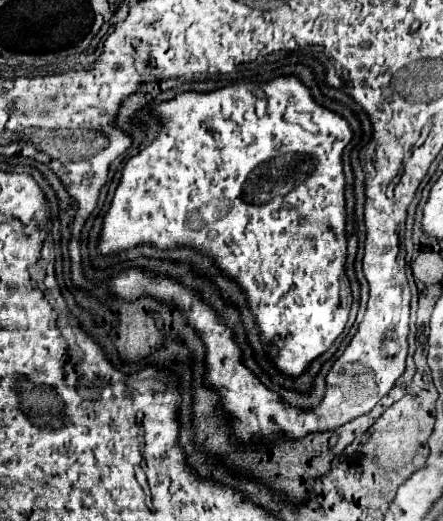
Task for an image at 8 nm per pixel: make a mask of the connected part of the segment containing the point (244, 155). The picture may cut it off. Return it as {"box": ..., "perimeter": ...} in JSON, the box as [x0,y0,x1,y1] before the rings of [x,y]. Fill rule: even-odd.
{"box":[97,76,353,378],"perimeter":[[[277,76],[277,78],[263,82],[263,84],[255,84],[255,82],[233,84],[233,86],[213,90],[213,92],[181,92],[175,98],[157,104],[151,110],[151,116],[159,118],[161,128],[155,136],[155,140],[147,148],[143,148],[141,152],[131,156],[123,166],[121,182],[115,190],[115,196],[111,200],[109,210],[103,216],[103,228],[101,228],[101,234],[97,240],[99,254],[101,256],[113,256],[113,254],[119,254],[119,252],[125,252],[129,248],[143,246],[143,244],[153,246],[157,250],[173,250],[173,248],[187,246],[187,248],[193,248],[197,252],[207,254],[209,260],[231,282],[237,282],[241,286],[241,290],[245,292],[247,306],[249,306],[249,312],[253,314],[255,326],[261,332],[261,340],[263,342],[277,340],[277,346],[273,348],[273,354],[267,360],[283,376],[289,376],[289,378],[303,376],[309,370],[311,362],[315,358],[319,358],[323,352],[327,352],[329,346],[335,342],[335,338],[343,332],[347,318],[349,318],[351,302],[353,302],[349,278],[345,274],[347,230],[345,230],[345,212],[343,212],[343,206],[345,206],[343,150],[353,138],[353,130],[351,130],[349,122],[341,114],[319,104],[313,98],[313,94],[309,92],[309,88],[297,76]]]}

